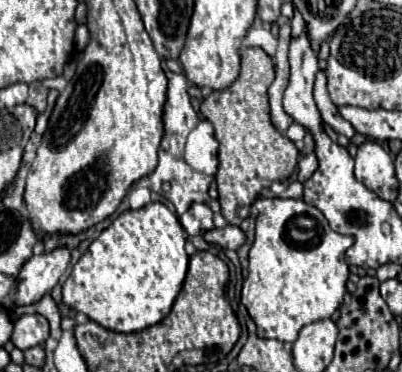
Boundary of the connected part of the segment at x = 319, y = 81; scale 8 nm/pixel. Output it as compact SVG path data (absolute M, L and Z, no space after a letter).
M317 72L317 78L315 78L315 102L317 102L317 108L321 112L323 122L327 126L331 126L337 134L345 134L347 138L355 136L353 126L341 118L337 106L331 102L331 98L327 94L327 80L325 80L323 72Z

